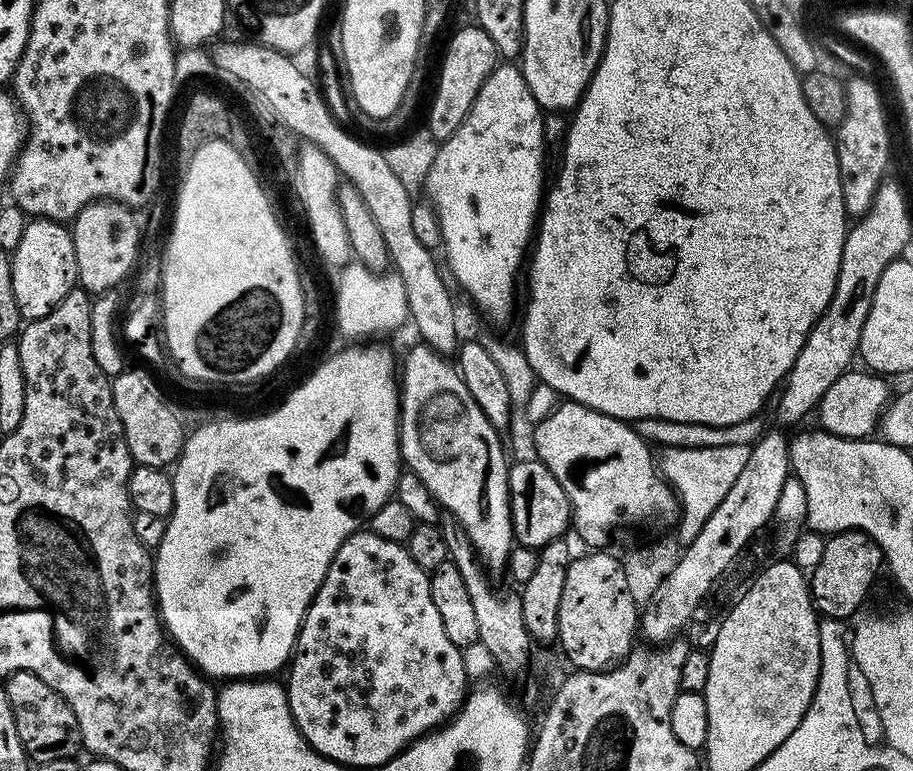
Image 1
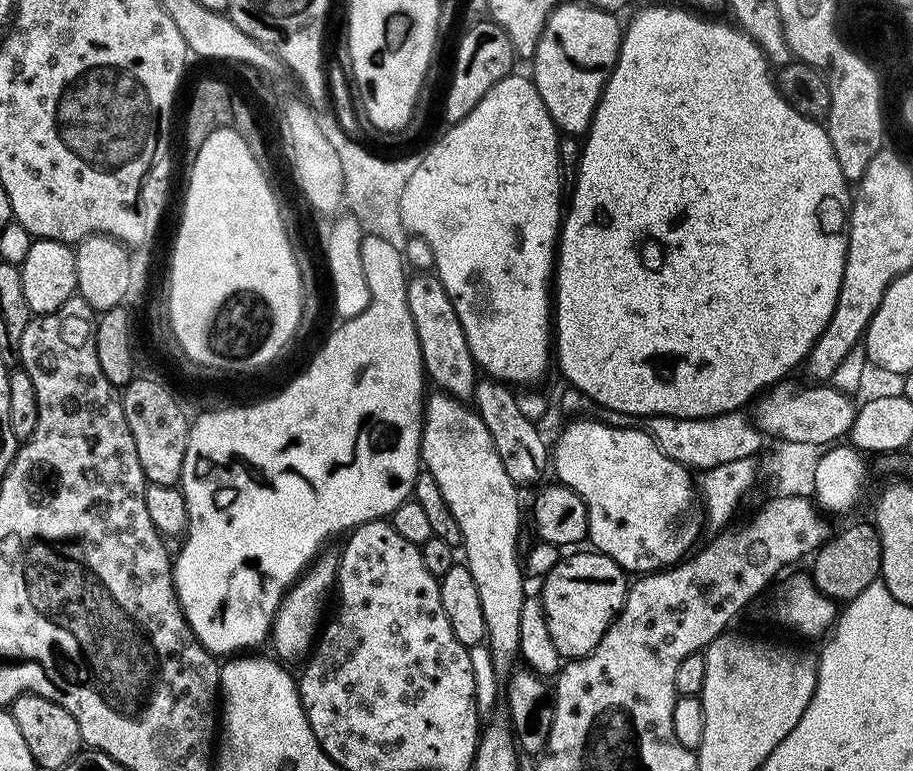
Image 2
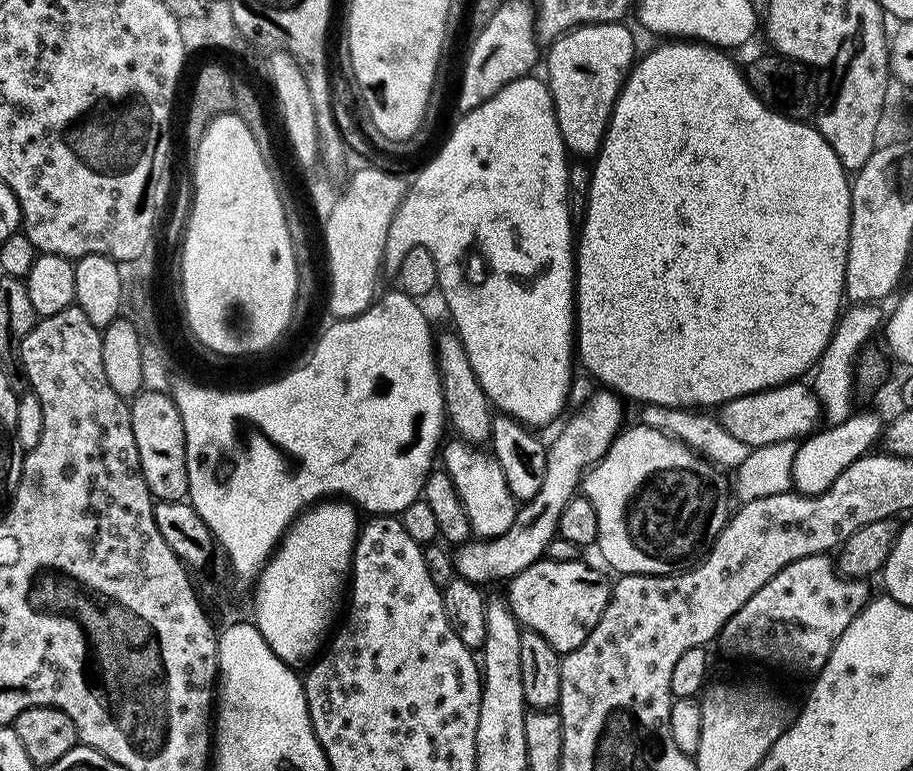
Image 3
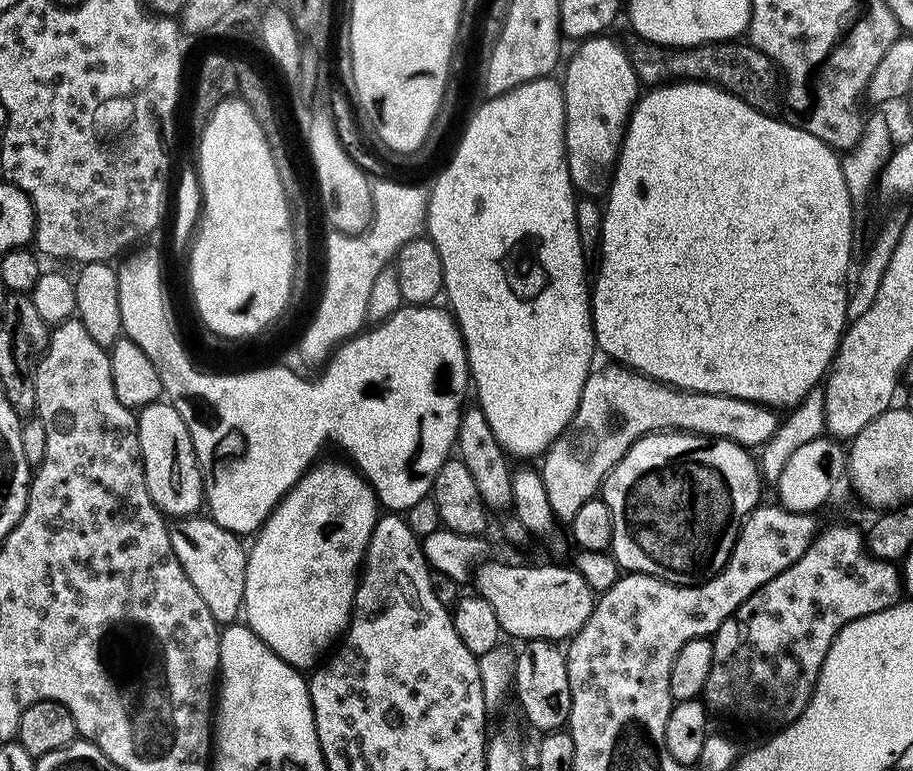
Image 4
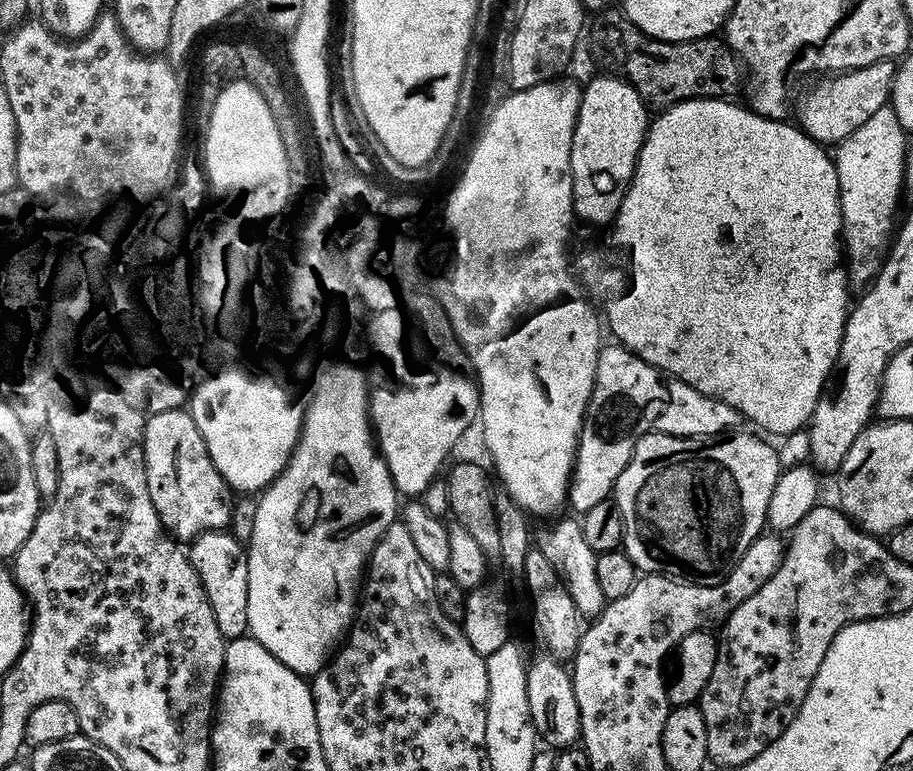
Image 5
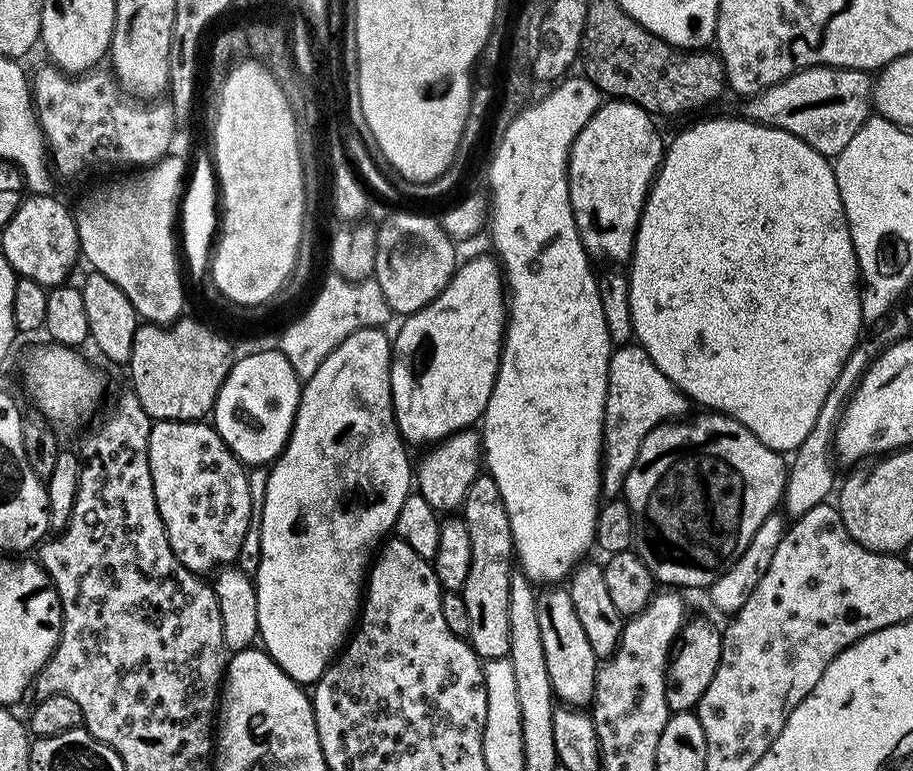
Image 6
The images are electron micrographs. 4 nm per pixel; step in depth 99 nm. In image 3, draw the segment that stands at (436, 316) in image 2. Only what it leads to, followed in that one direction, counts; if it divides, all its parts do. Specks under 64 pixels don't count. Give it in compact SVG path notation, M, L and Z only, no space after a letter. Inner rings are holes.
M454 330L447 331L437 331L434 336L447 427L451 431L453 428L456 431L453 433L466 444L487 445L492 438L493 406L486 398L486 390L482 390L482 382L478 382L478 374L474 374L474 366L470 366L470 358L466 354L466 346L462 346L460 335Z

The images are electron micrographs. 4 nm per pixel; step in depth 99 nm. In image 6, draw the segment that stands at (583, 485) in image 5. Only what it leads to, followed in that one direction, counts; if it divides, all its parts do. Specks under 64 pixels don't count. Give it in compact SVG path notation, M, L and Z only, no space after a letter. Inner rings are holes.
M621 344L613 351L604 407L604 445L600 470L600 486L605 497L616 498L623 493L628 472L634 466L646 434L662 423L679 421L687 413L684 412L687 408L690 408L688 397L673 386L658 366L654 366L650 354L646 354L639 344Z

